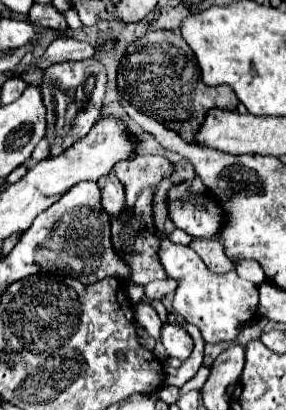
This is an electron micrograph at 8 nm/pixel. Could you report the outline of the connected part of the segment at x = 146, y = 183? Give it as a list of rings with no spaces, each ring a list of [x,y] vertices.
[[[139,155],[129,161],[121,161],[113,167],[117,179],[125,187],[125,209],[119,213],[119,217],[109,215],[111,223],[111,243],[115,253],[123,259],[123,263],[129,267],[129,281],[137,285],[147,285],[155,279],[165,279],[167,273],[157,257],[161,239],[155,229],[153,221],[153,195],[157,185],[173,175],[173,163],[161,155]]]

